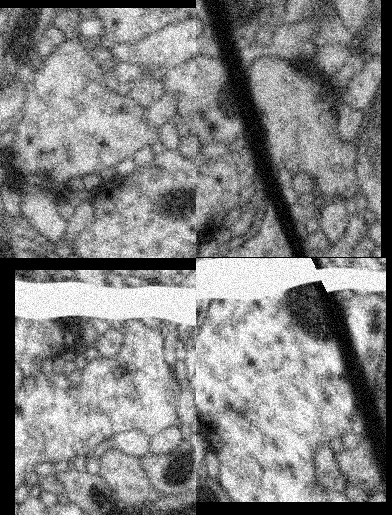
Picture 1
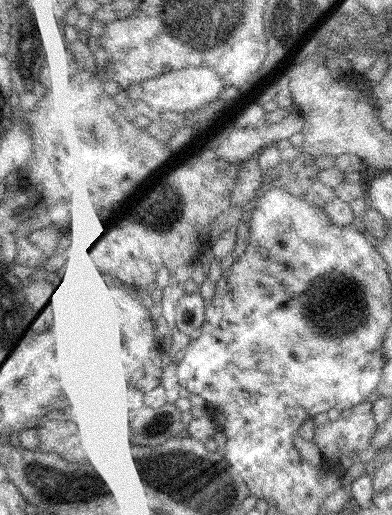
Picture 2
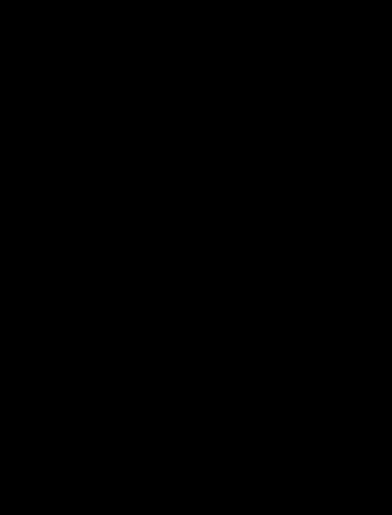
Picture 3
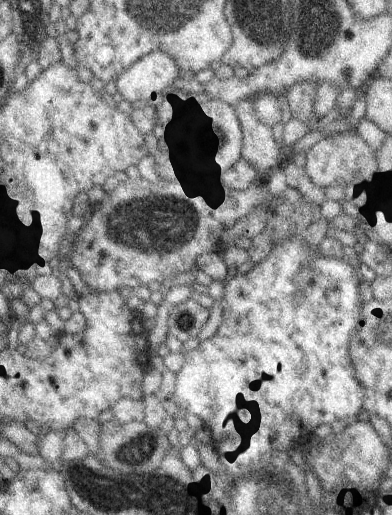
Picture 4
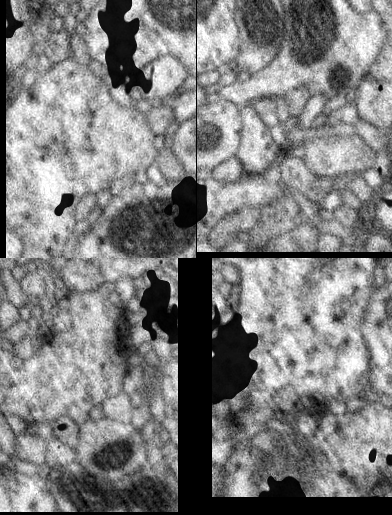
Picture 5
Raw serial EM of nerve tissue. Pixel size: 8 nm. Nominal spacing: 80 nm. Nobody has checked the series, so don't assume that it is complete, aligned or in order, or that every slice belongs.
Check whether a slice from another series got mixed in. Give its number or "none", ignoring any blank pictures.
none

